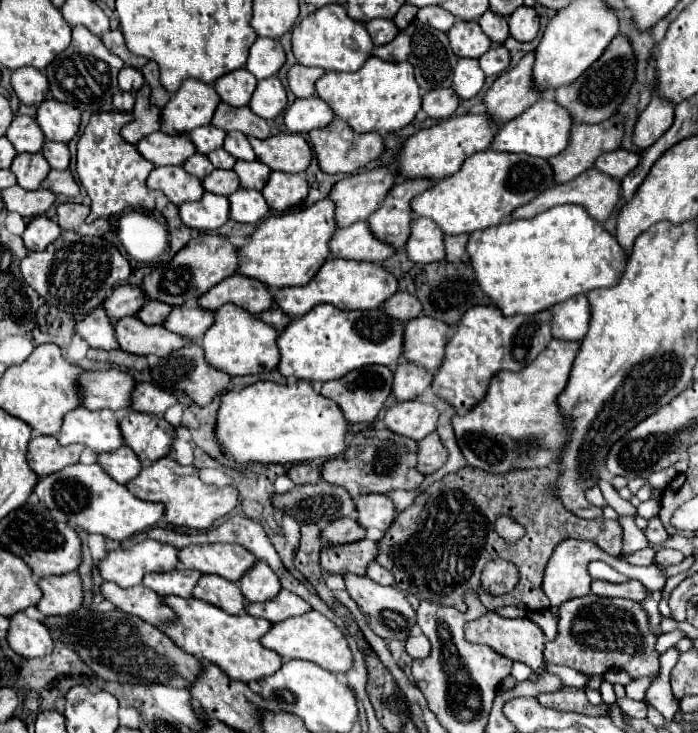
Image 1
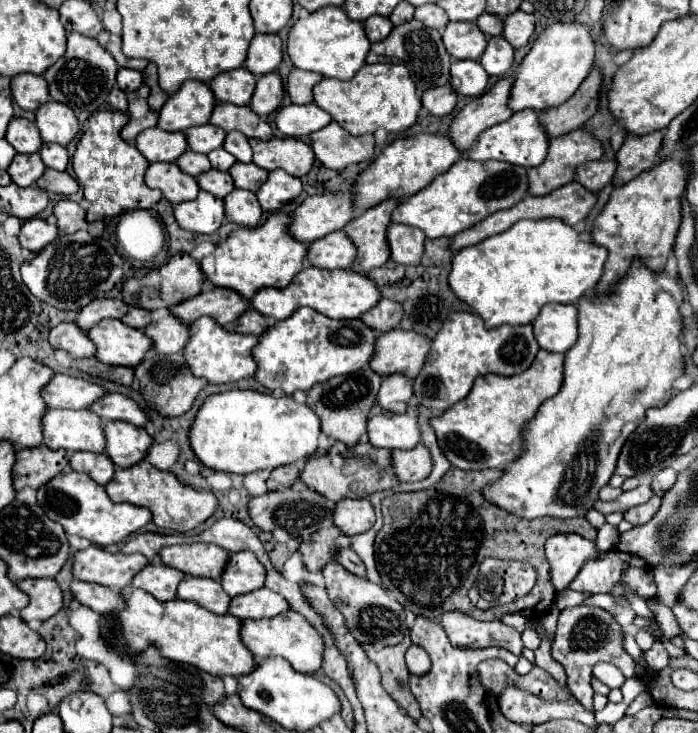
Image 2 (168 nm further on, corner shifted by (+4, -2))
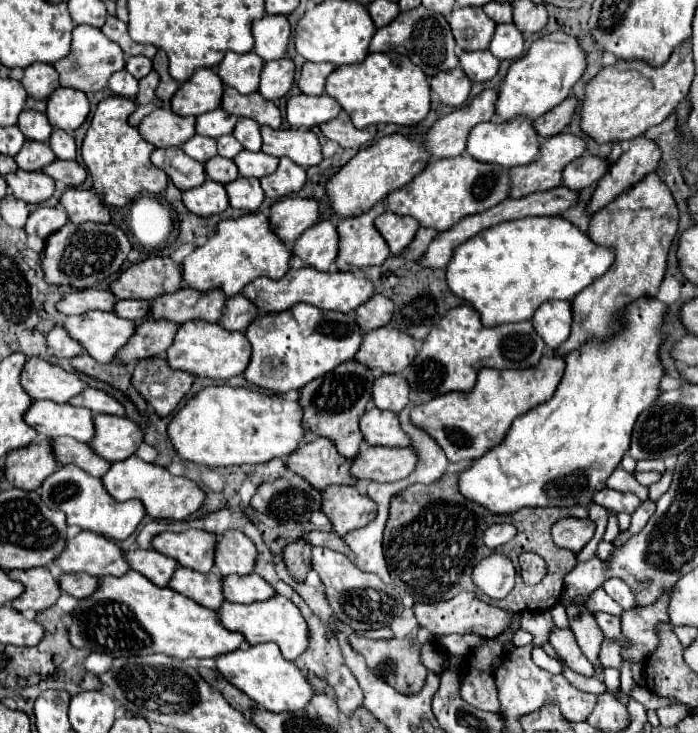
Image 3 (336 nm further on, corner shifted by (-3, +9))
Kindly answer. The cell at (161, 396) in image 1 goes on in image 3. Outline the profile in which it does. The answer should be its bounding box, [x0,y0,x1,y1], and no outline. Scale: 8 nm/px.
[72,387,126,415]

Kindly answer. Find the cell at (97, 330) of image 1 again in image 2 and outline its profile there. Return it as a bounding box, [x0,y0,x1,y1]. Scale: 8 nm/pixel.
[49,322,95,358]

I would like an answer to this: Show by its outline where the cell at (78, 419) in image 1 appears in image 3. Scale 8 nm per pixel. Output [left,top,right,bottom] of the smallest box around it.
[24,401,94,443]

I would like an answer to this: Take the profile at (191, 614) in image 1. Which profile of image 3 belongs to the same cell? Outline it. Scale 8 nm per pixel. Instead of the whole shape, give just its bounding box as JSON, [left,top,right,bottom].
[70,569,244,659]

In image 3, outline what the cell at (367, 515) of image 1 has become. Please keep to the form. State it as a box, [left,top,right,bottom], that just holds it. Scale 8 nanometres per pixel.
[322,485,378,535]

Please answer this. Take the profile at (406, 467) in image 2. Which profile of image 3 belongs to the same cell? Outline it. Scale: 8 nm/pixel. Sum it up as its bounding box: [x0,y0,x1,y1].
[352,447,418,481]

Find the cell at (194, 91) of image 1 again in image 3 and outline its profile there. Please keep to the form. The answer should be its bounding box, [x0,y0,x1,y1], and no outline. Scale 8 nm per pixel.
[170,69,224,115]

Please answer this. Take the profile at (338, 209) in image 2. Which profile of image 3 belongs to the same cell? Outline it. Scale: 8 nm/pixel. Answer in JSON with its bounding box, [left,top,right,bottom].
[270,197,322,243]

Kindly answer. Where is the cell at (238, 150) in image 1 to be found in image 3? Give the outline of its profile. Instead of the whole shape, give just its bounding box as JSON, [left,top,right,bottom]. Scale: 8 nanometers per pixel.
[232,119,262,151]

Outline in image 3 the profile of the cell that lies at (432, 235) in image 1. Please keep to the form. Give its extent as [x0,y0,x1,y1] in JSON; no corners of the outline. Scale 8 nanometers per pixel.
[376,211,420,255]

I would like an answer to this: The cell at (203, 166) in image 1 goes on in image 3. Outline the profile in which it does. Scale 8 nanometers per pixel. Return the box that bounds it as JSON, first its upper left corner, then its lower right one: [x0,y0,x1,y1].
[182,135,216,163]

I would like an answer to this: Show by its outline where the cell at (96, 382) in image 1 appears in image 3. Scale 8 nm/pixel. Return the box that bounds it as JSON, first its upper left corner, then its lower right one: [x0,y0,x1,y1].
[22,357,88,403]

